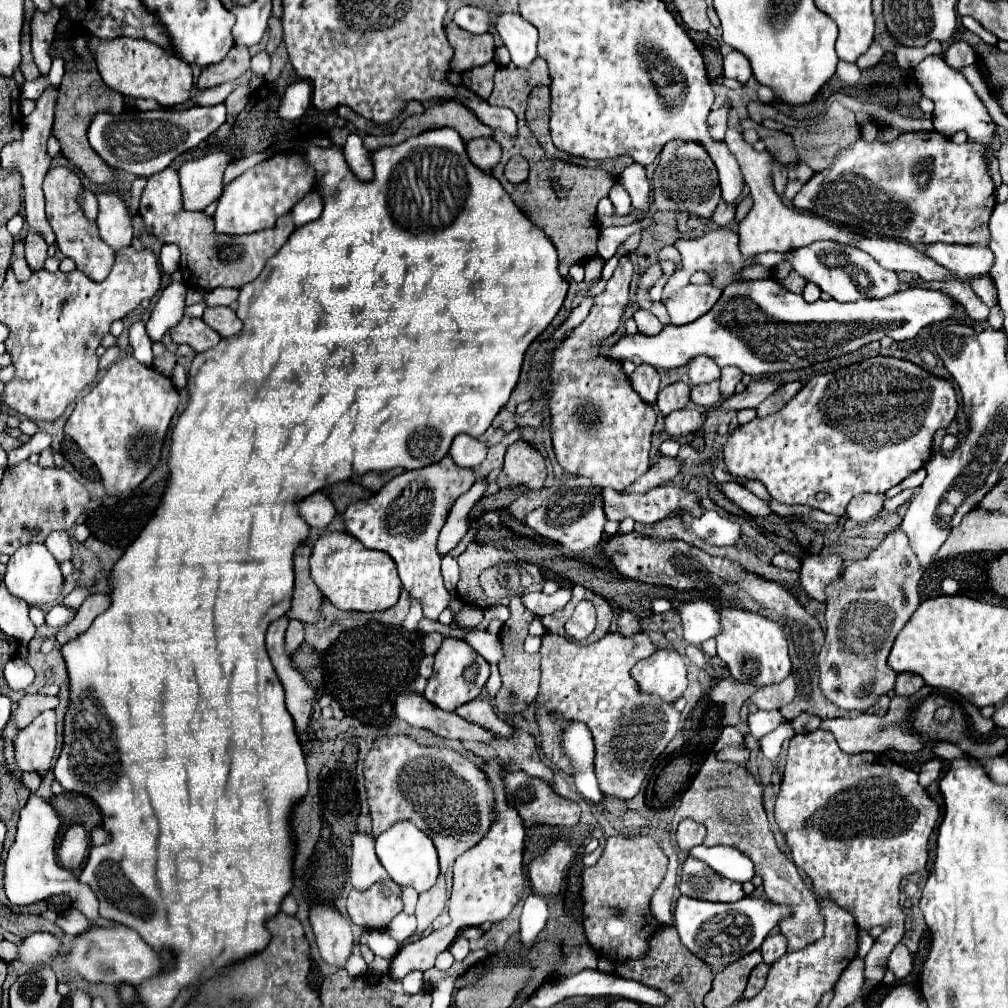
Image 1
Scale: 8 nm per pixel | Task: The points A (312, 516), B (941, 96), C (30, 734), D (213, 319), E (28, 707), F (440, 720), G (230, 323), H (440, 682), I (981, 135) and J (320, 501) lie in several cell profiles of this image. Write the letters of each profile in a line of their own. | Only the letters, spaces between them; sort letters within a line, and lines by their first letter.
A J
B I
C
D G
E
F
H

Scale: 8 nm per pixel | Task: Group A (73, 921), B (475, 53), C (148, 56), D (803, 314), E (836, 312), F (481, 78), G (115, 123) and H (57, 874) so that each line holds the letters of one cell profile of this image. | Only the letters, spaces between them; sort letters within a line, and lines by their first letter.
A
B
C
D E
F
G
H

